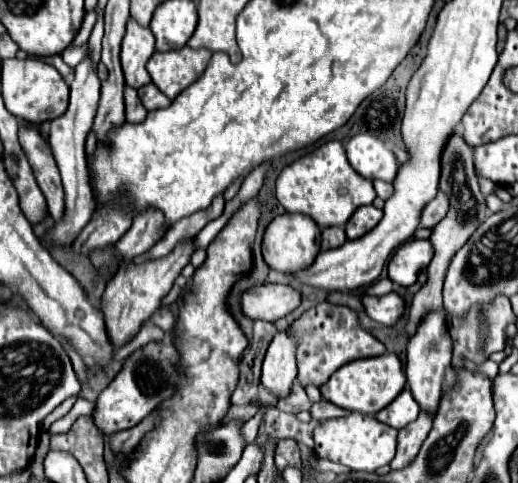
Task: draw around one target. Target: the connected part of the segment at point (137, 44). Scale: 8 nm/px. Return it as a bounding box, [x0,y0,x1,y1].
[121,19,155,89]

